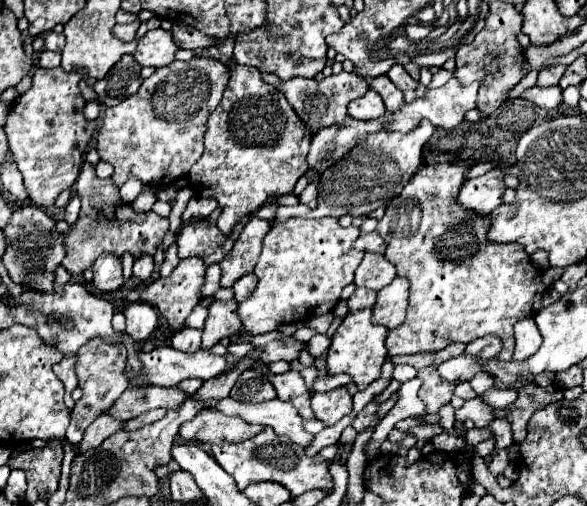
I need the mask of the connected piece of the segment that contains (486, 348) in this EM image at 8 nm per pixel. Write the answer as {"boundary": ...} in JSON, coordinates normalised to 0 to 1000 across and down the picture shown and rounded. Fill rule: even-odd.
{"boundary":[[[828,662],[828,666],[807,670],[794,686],[794,702],[807,702],[818,709],[842,709],[848,702],[848,694],[855,694],[855,674],[845,662]]]}

